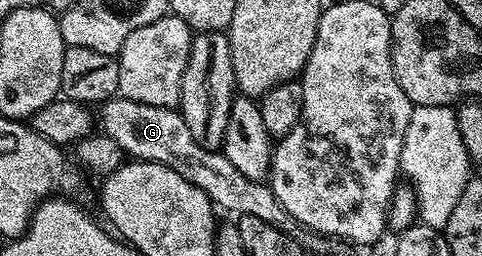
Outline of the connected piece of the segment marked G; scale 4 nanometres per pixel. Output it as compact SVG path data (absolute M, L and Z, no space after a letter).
M112 98L103 101L98 109L97 124L98 127L99 124L103 127L100 128L102 135L107 136L113 142L117 142L117 146L121 146L121 150L128 157L137 160L148 160L161 166L169 166L169 170L177 170L177 174L181 174L181 178L185 178L189 182L193 182L193 186L205 190L205 194L211 199L216 209L223 211L224 208L227 212L235 212L236 217L252 216L253 218L261 218L261 222L269 222L273 226L284 230L292 227L291 215L283 209L281 202L277 202L270 183L245 178L245 174L241 174L241 170L237 170L237 166L233 166L233 162L229 162L229 158L225 158L222 151L214 148L202 148L193 138L193 134L189 134L189 126L185 126L185 118L182 112L175 108L145 106L132 100Z

